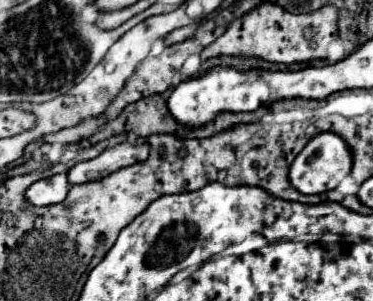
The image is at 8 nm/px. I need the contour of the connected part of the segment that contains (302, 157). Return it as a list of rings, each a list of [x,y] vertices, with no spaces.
[[[321,132],[297,154],[289,168],[289,182],[301,194],[323,194],[333,190],[351,172],[351,152],[341,136],[333,132]]]

